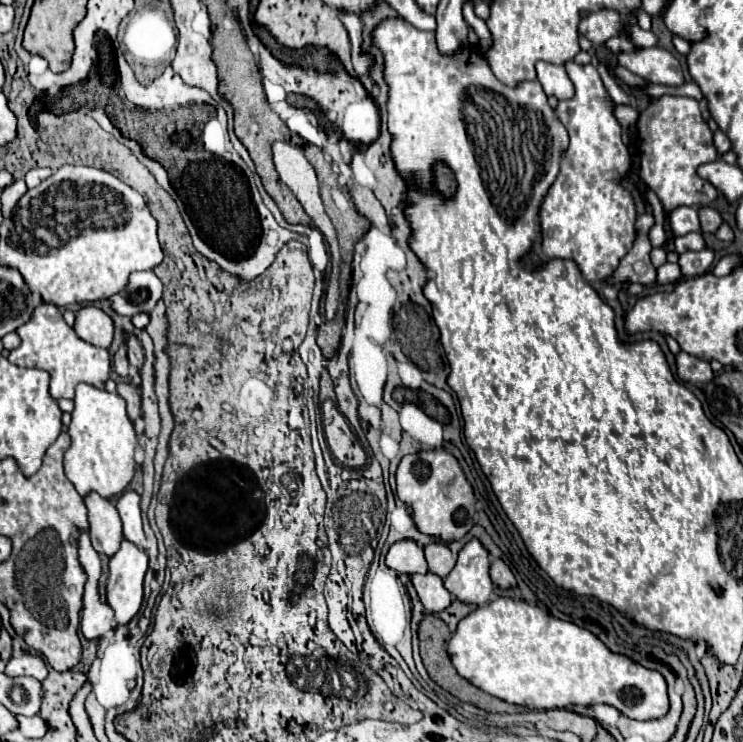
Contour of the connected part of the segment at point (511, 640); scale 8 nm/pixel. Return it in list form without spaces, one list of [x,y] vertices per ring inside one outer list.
[[[497,597],[463,617],[447,651],[459,675],[475,687],[507,703],[525,705],[529,709],[563,709],[569,705],[607,703],[623,715],[639,721],[659,719],[669,711],[667,683],[659,671],[647,669],[621,653],[609,651],[589,629],[557,619],[541,607],[533,607],[525,601],[513,601],[511,597]]]

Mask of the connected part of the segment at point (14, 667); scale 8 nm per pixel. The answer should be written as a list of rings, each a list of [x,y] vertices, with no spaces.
[[[23,653],[19,657],[13,655],[7,661],[5,675],[9,675],[9,677],[27,675],[27,677],[35,677],[35,679],[43,681],[47,677],[47,665],[45,665],[45,661],[39,655],[31,655],[31,653]]]

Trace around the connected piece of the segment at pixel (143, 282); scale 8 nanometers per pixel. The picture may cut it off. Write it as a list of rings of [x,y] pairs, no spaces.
[[[135,271],[129,275],[127,287],[109,297],[111,309],[119,315],[137,315],[137,313],[149,313],[153,311],[155,303],[161,299],[163,285],[159,277],[153,271]]]

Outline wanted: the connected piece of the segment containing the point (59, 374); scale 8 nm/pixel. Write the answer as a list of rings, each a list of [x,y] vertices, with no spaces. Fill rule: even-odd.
[[[41,303],[35,309],[31,321],[19,327],[17,333],[23,343],[9,353],[9,361],[19,367],[35,367],[47,371],[51,375],[51,397],[73,399],[73,391],[81,381],[97,389],[105,389],[105,381],[111,373],[111,359],[107,349],[93,347],[91,343],[79,339],[75,331],[63,321],[63,313],[55,305]]]

